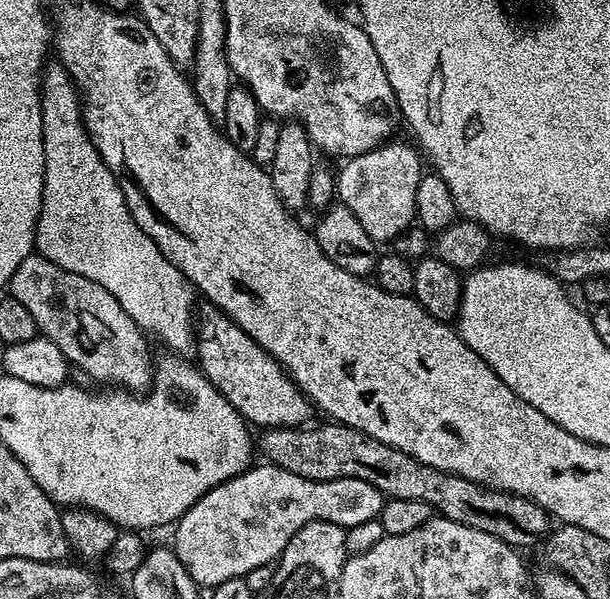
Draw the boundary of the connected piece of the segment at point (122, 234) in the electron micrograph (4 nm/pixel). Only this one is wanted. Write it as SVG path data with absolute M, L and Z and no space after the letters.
M54 62L45 69L42 77L42 129L44 130L44 190L42 205L38 215L38 225L34 227L34 247L37 255L56 262L60 270L72 270L83 278L92 278L138 323L143 333L155 336L167 344L174 354L193 353L196 348L196 311L194 312L195 289L184 278L164 254L136 226L132 214L126 205L126 196L120 190L118 180L108 170L104 158L96 150L92 138L82 125L82 102L78 87L74 84L66 69Z

